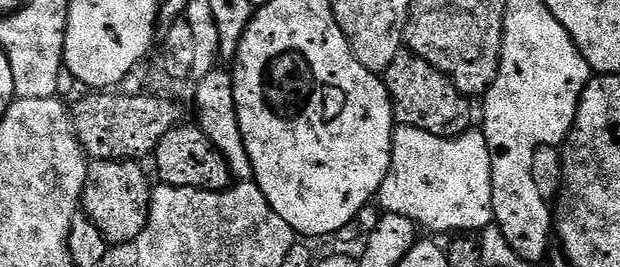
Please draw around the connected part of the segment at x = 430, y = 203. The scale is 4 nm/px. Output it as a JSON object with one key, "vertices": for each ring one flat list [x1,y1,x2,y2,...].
{"vertices":[[408,125,396,128,391,136,391,166,377,194,386,212,405,215,420,230,432,229,435,233,471,235,474,229,483,229,493,221,493,179,489,147,482,131,468,131,460,137,438,137,429,131]]}

